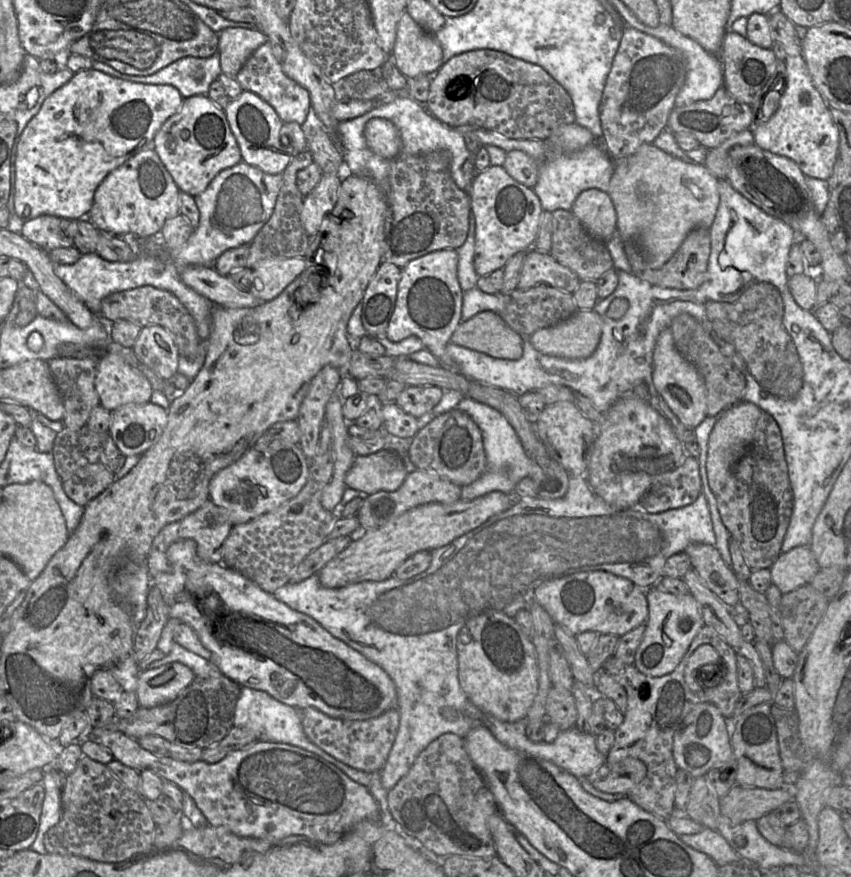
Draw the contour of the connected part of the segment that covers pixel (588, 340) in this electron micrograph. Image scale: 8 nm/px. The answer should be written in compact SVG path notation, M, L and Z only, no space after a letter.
M577 310L564 321L535 331L528 340L543 354L583 359L596 350L602 326L602 316L596 311Z

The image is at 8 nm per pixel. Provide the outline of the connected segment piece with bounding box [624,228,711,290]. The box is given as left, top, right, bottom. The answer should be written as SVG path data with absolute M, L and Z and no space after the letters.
M704 228L692 230L670 260L658 269L650 268L640 249L632 243L624 243L624 250L631 267L631 273L639 279L659 287L689 290L698 288L705 281L711 252L711 238L709 230Z

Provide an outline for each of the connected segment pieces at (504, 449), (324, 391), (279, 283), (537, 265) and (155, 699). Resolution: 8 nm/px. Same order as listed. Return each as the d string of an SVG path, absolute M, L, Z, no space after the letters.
M469 398L461 400L456 409L467 413L481 430L486 456L485 471L474 482L462 487L459 500L471 501L494 491L513 493L516 484L530 476L531 462L509 421L498 410Z
M325 365L312 380L296 421L300 428L299 447L309 461L315 458L326 406L342 379L340 371Z
M303 257L270 258L256 262L251 269L256 276L256 287L250 287L248 291L267 302L277 297L306 269L306 262Z
M530 248L523 260L517 289L551 286L573 293L580 283L580 278L572 270L558 263L552 255Z
M179 662L140 673L136 694L141 708L153 708L175 700L194 680L193 671Z

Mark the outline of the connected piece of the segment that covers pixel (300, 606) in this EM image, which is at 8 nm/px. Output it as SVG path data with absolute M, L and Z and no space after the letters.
M571 476L568 491L562 498L550 500L541 499L536 496L518 499L518 501L509 509L494 515L479 527L456 538L451 543L433 550L432 560L429 567L424 572L412 578L400 580L394 576L391 576L383 581L363 581L332 589L323 587L319 581L318 573L315 573L301 582L288 583L277 589L273 594L276 599L283 602L291 609L313 618L335 638L341 640L354 650L361 653L371 662L380 666L394 682L397 691L397 710L400 715L400 724L387 760L379 771L381 784L385 789L390 790L395 786L395 784L408 772L419 753L423 751L433 740L445 733L453 733L461 738L465 738L469 731L477 726L486 727L501 744L512 749L526 751L532 755L551 761L558 767L566 770L581 780L582 778L586 778L590 773L605 763L606 755L601 754L596 748L596 736L591 733L582 732L573 726L570 729L560 731L552 743L546 743L544 741L534 743L530 741L525 734L525 729L528 723L526 717L515 722L505 722L485 713L475 706L463 692L458 679L456 640L460 629L468 620L477 615L489 611L502 611L508 602L518 596L530 593L545 582L560 579L579 572L598 570L606 571L616 576L626 578L643 589L656 587L656 584L664 578L663 569L670 557L684 552L690 544L707 544L714 546L715 542L716 536L713 530L709 507L703 494L700 494L696 501L688 506L651 514L639 509L638 507L627 509L615 508L605 502L591 489L585 476Z

